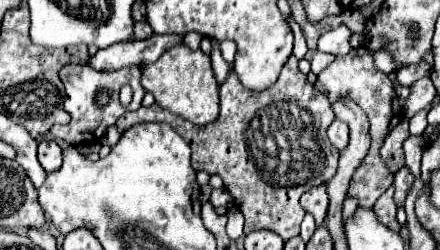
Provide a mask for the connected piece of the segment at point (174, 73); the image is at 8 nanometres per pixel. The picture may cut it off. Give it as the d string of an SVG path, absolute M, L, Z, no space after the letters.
M176 45L168 49L158 61L142 67L142 87L154 95L162 109L180 115L198 127L216 121L218 85L210 67L210 57L200 49L192 51L188 45Z

